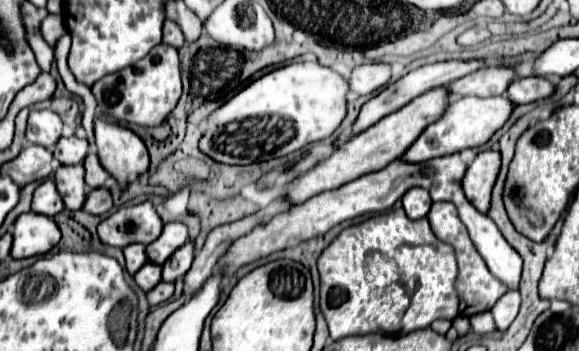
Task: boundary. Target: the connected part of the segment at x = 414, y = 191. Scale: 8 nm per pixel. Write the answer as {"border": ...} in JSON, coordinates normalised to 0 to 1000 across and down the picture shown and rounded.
{"border":[[[710,536],[696,558],[696,593],[710,627],[734,621],[741,610],[744,581],[748,581],[748,570],[744,570],[741,547],[734,547],[734,536]]]}

